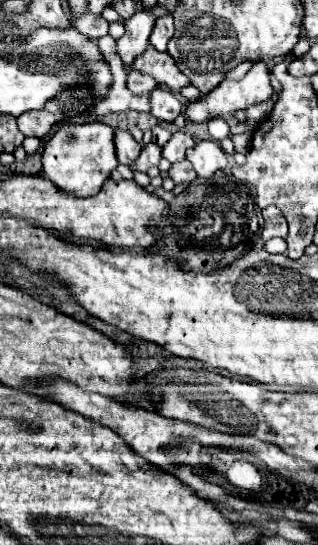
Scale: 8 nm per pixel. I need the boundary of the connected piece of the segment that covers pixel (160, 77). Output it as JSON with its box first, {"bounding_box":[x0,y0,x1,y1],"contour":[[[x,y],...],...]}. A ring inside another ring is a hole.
{"bounding_box":[134,46,188,92],"contour":[[[148,46],[148,50],[140,54],[140,58],[136,58],[134,68],[140,74],[152,76],[158,84],[166,84],[172,92],[178,92],[182,86],[188,86],[188,78],[176,68],[174,60],[168,58],[168,52],[152,50],[152,46]]]}

